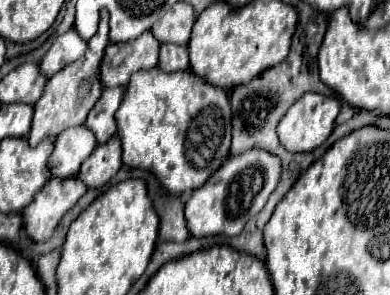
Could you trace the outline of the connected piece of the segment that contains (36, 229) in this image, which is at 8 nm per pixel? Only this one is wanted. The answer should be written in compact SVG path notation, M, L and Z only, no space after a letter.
M52 178L24 210L24 228L32 240L48 240L60 218L84 196L86 184L78 178Z

